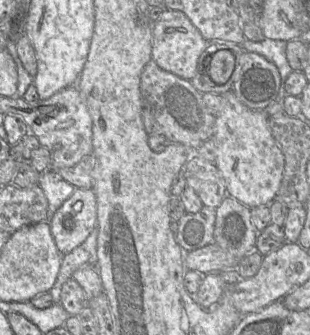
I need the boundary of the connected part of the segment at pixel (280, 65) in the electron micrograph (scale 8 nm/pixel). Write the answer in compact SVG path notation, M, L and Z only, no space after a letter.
M264 38L259 42L253 42L245 39L241 46L245 51L260 54L277 67L280 74L280 89L278 96L275 99L275 103L284 101L286 96L285 82L288 75L292 72L292 69L286 58L287 42L282 40L272 40L268 38Z

